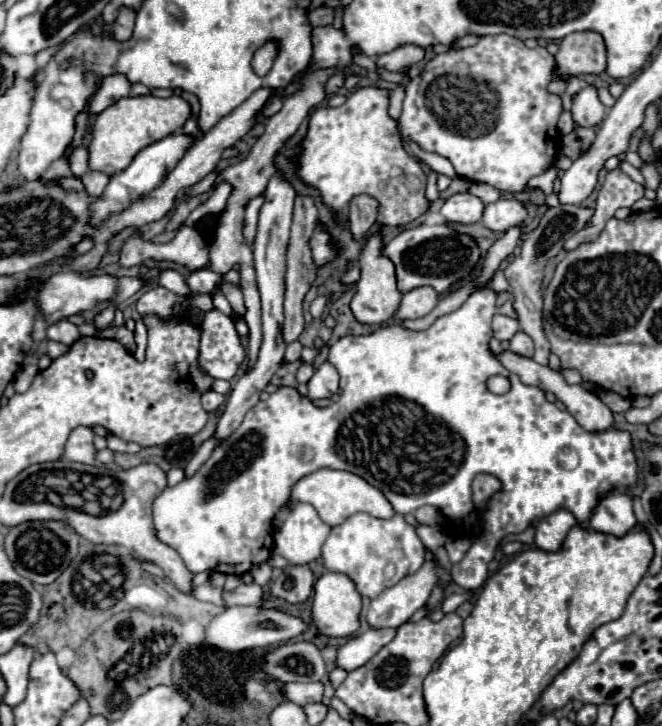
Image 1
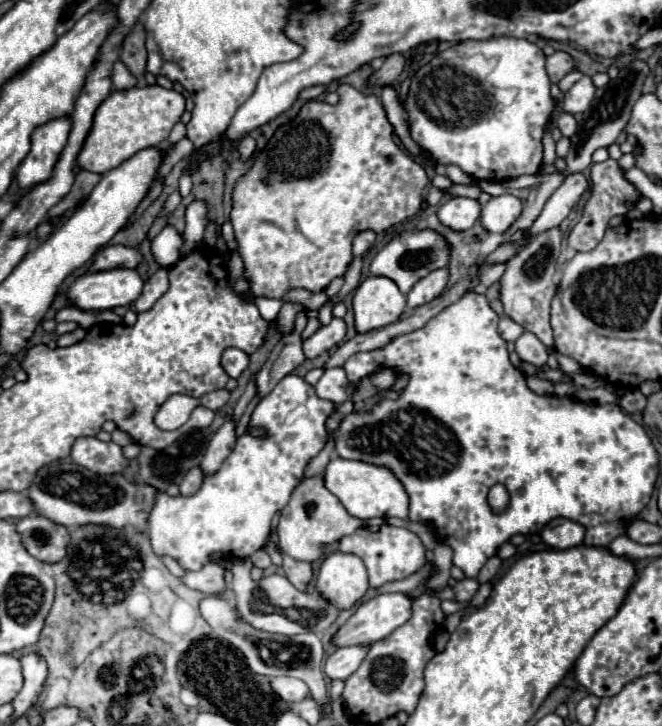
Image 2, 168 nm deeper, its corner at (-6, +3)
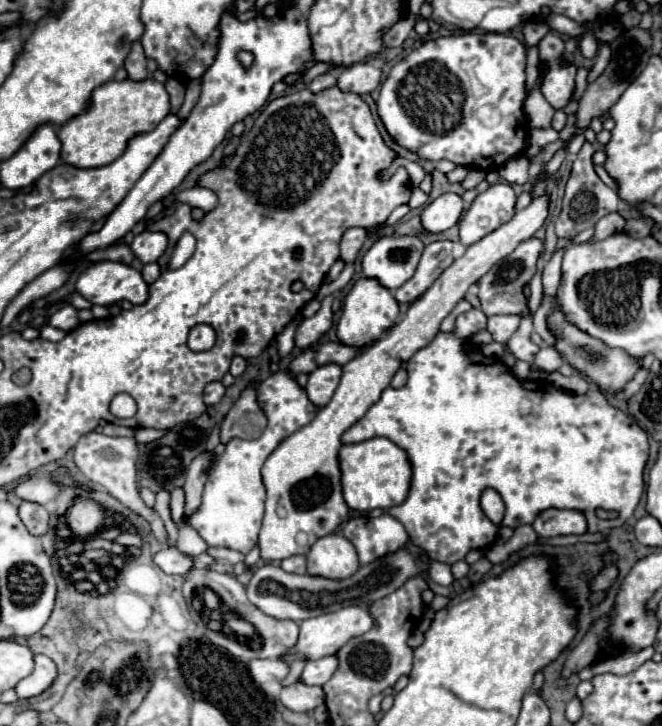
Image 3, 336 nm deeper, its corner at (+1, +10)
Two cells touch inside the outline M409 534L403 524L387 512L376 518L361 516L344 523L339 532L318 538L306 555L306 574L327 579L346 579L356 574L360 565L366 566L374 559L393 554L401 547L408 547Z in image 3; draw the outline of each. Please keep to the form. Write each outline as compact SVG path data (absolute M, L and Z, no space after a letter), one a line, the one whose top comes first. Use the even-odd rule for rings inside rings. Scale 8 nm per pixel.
M387 512L376 518L361 516L348 519L340 532L353 544L363 566L393 554L401 547L408 547L410 543L403 524Z
M340 531L318 538L306 555L306 574L321 578L351 578L359 568L355 547Z

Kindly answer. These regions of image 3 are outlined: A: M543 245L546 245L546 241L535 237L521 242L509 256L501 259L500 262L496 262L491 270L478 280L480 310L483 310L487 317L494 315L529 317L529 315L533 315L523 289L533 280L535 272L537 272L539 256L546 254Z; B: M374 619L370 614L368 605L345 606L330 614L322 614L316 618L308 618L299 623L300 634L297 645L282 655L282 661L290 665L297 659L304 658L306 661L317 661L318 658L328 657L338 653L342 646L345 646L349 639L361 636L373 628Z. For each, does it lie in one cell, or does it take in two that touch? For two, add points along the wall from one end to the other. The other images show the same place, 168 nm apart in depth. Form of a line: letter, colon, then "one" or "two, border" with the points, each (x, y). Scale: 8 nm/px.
A: one
B: one

